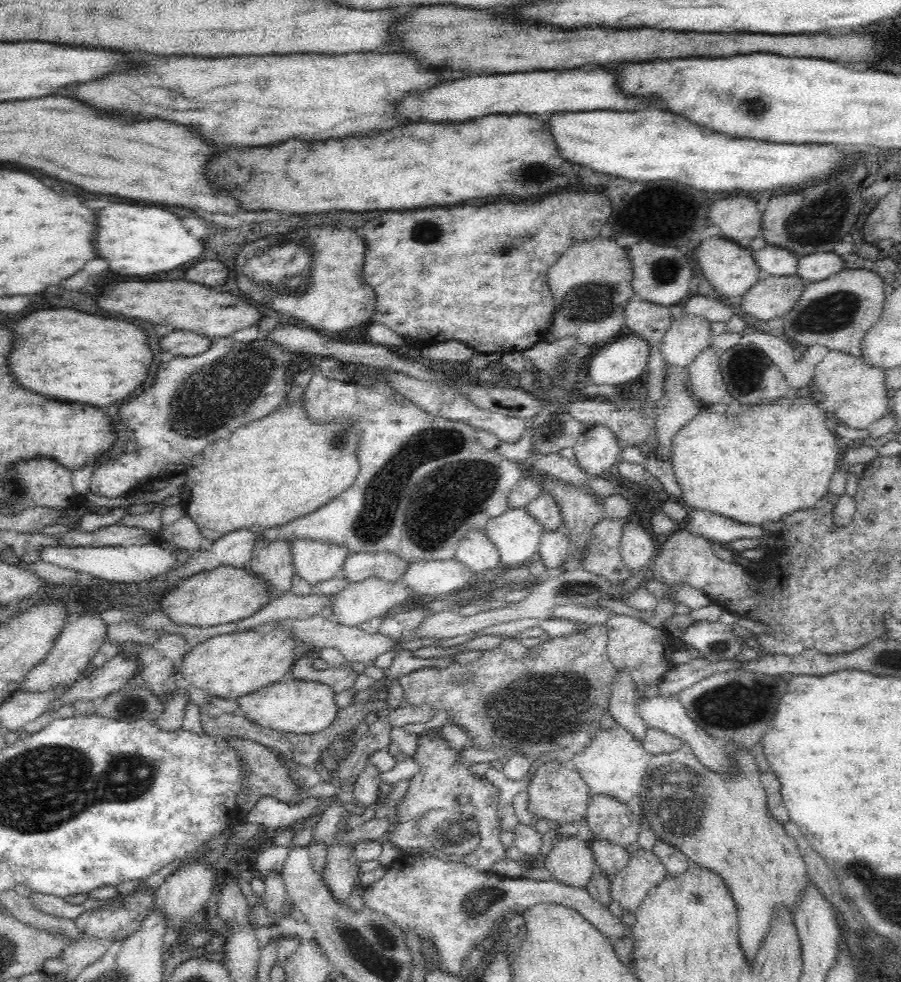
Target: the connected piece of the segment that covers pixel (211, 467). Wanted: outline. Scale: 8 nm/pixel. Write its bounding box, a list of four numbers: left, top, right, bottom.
[180,401,360,544]

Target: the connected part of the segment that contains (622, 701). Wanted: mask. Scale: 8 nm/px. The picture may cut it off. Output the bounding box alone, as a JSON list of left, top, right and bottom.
[609,669,648,741]

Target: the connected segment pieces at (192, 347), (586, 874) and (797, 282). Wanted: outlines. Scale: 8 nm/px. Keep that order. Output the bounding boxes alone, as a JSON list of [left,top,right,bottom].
[[160,330,212,356],[544,835,599,887],[736,275,806,321]]

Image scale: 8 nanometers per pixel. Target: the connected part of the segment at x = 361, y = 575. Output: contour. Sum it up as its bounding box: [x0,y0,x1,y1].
[340,552,408,583]

